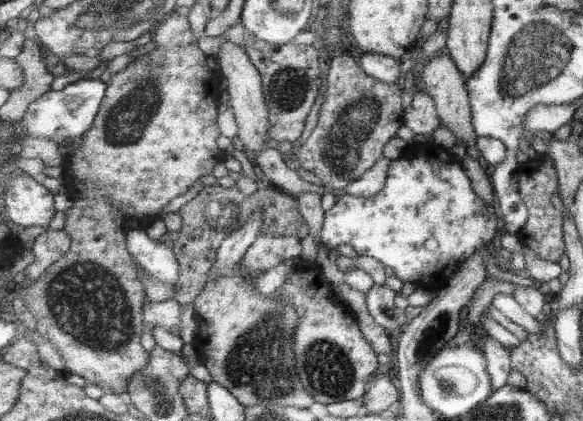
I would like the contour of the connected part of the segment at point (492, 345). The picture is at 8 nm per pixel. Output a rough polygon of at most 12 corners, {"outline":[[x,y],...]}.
{"outline":[[496,338],[482,341],[494,391],[508,385],[510,348]]}

